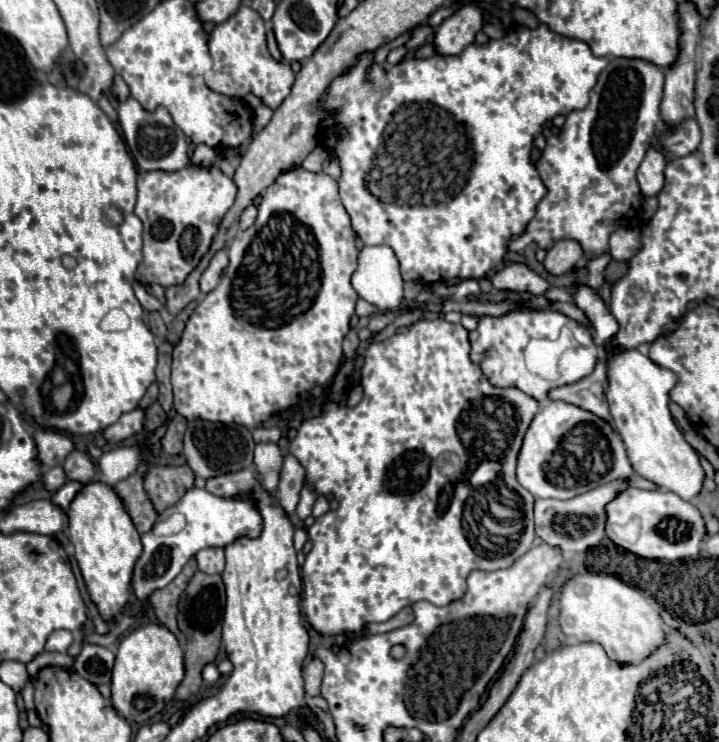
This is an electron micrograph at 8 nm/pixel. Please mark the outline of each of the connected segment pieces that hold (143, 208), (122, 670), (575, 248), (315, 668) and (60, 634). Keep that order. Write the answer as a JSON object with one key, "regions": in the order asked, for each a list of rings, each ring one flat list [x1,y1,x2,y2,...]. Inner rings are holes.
{"regions":[[[189,165,177,173,145,173,141,171,137,177,137,203,135,203,135,215,143,221,143,261,137,269,137,281,139,283,159,283,163,287,181,285,185,277,197,267,201,257,209,251,209,245,213,241,213,235,219,229,219,223,223,215,229,211,229,207,235,201,237,187,233,185,233,179,223,175,217,167,197,167]],[[157,623,137,627,119,643,111,675,111,705,127,721,149,721,175,697,175,689,181,683,183,673,183,647,177,637]],[[557,241,545,255,543,267,551,275,563,275,571,271,583,259,583,251,577,241]],[[311,659,311,663,303,669,303,677,305,677,305,693,309,697,319,695,319,687,323,679,323,663,319,659]],[[53,631,45,643,45,651,59,651,65,653,67,647,73,643,71,631]]]}

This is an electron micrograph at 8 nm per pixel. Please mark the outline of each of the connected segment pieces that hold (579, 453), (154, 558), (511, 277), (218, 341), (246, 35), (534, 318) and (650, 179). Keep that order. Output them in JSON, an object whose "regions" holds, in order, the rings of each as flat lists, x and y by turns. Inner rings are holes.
{"regions":[[[547,401,539,407,517,455,517,481,531,491,533,497,573,499,619,479,639,489,657,489,655,483,633,471,613,425,563,401]],[[193,487,185,493,185,497,173,505,167,513,183,513,187,523,175,535,155,535,153,531,141,535,143,553,137,559,131,575,131,591,137,601,147,601,149,595,157,589,169,585,185,567,185,563,205,547,225,547,233,543,237,537,257,537,261,533,261,515,249,499,221,499,209,495,205,489]],[[525,263,505,265,501,271,497,271,491,277,491,283,495,289,527,291,533,295,543,295,551,287,551,283,547,279,543,279,539,273,529,269]],[[293,167,289,171,283,171,273,185,269,185,263,193,263,201,259,205,259,217,253,225,255,229,243,231,241,237,235,237,229,245,229,265,225,273,221,275,219,285,209,291,201,303,195,307,191,317,185,323,185,329,181,333,179,343,173,347,173,367,171,367,171,383,173,383,173,395,175,395,175,411,183,415,187,421,211,421,211,423,237,423,247,429,263,427,263,423,273,417,279,411,285,411,289,407,295,407,301,397,311,393,319,385,329,385,343,361,341,343,349,331,349,319,355,311,357,293,351,287,351,275,353,269,357,269,357,247,355,247,355,233,351,227,349,213,345,211,339,191,337,191,337,179,325,173,311,173,303,167]],[[241,5,237,13,233,13,227,21,215,25,215,29,209,33,207,45,213,59,213,67,209,73,205,73,205,83,211,91,233,99,243,99,247,93,253,93,261,99,263,105,273,111,291,93,295,81,291,65,283,65,267,51,265,25,255,9]],[[531,309,531,311,509,311,499,317,481,315,477,329,469,331,469,343,471,343,471,361,479,365,481,373,487,377,487,381,495,387,517,387,525,395,533,397,535,401,543,403,547,401,547,395,555,387,563,387,569,383,577,383,585,375,589,375,597,363,597,347,593,343,591,331,569,319,567,315,553,311,553,309]],[[649,149,643,163,637,169,637,181,641,187,641,193,645,197,653,197,663,187,663,169,665,169,665,157,659,149]]]}

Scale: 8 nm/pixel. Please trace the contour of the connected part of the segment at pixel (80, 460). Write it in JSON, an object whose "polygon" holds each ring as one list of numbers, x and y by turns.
{"polygon":[[71,451,63,463,63,469,65,469,67,479,79,481,79,483,89,483,93,481,93,475,95,475,95,465,91,457,81,451]]}

